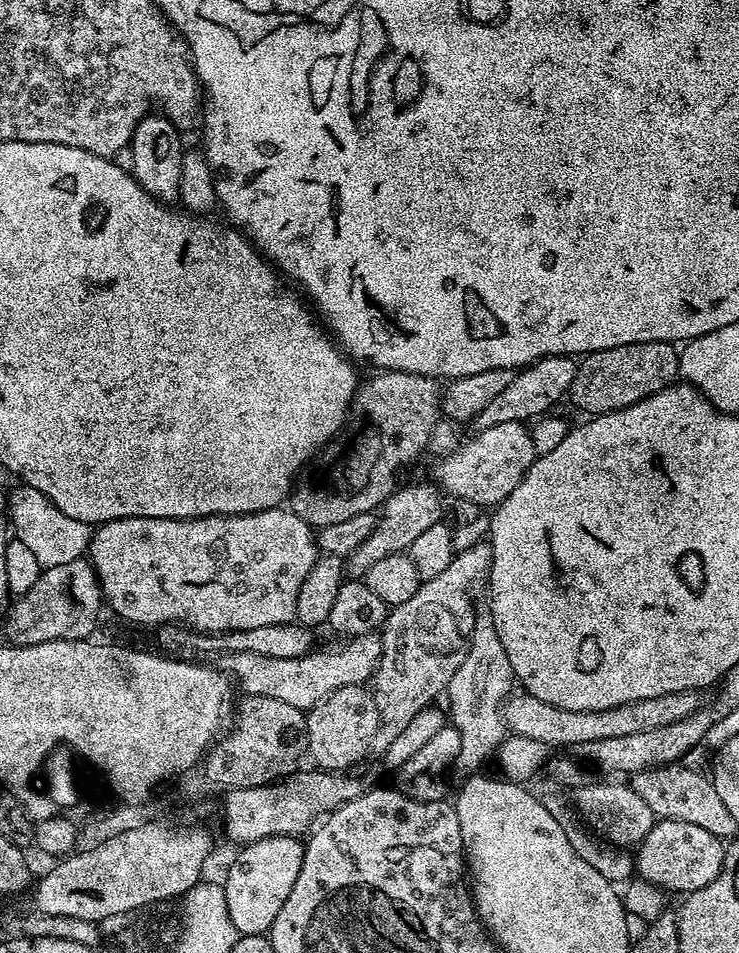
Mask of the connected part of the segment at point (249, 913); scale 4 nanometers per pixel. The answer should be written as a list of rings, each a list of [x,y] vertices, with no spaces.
[[[271,836],[253,844],[245,844],[232,860],[222,879],[229,919],[241,936],[262,936],[271,933],[278,910],[290,898],[290,889],[302,870],[305,841],[300,836]]]

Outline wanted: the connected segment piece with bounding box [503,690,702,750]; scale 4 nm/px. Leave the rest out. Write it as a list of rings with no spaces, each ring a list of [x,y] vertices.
[[[516,690],[503,703],[505,729],[513,736],[534,738],[546,742],[549,749],[567,749],[582,742],[598,742],[598,738],[623,738],[625,734],[642,734],[642,730],[658,730],[658,726],[670,726],[682,722],[690,714],[702,707],[699,691],[678,690],[674,694],[662,694],[658,698],[642,698],[638,702],[626,702],[601,712],[575,712],[562,710],[562,706],[550,706],[534,694]]]

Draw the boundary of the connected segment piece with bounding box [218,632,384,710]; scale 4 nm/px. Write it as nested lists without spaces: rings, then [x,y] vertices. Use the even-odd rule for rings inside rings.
[[[377,633],[340,638],[335,642],[337,644],[329,648],[313,647],[302,658],[266,658],[263,654],[225,652],[219,657],[218,667],[238,682],[239,691],[241,688],[244,696],[278,698],[278,702],[307,710],[321,704],[326,697],[334,694],[334,690],[342,690],[342,686],[367,685],[380,665],[380,655],[384,651]]]

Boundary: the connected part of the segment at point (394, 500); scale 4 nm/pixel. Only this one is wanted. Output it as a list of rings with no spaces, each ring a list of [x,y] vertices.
[[[435,483],[429,484],[408,484],[397,487],[392,493],[392,497],[388,499],[382,506],[379,513],[376,529],[370,534],[370,538],[366,538],[366,542],[362,542],[362,546],[358,546],[347,557],[346,568],[353,577],[363,577],[366,570],[370,570],[370,566],[374,566],[374,562],[386,558],[395,552],[407,553],[409,546],[414,542],[414,538],[419,538],[426,530],[430,530],[430,526],[441,523],[444,512],[444,500],[439,487]]]

